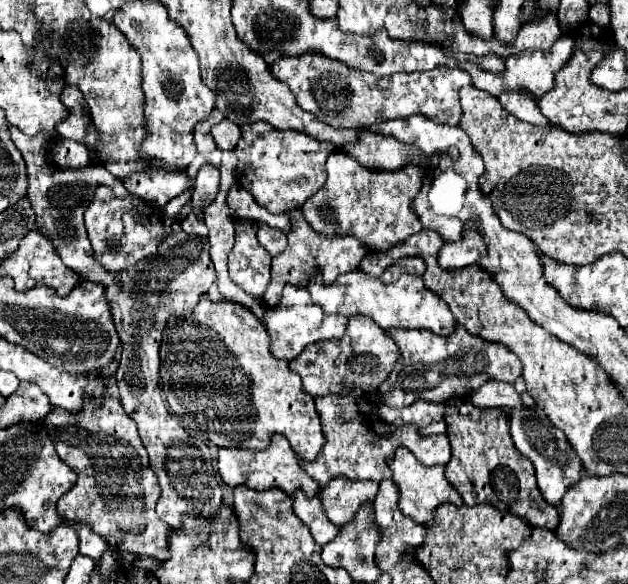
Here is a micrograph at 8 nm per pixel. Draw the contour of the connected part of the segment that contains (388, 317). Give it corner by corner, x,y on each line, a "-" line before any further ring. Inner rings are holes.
319,269
311,275
311,281
307,283
307,291
311,291
311,297
317,305
323,307
325,313
339,313
339,315
367,315
371,317
379,327
401,327
401,329
429,329
437,335
449,335
451,327
455,325
453,313
449,311
447,303
439,299
431,289
425,287
421,275
403,273
399,281
395,283
381,283
379,279
367,275
365,271
351,271
345,275
339,275
335,283
323,283
323,275

